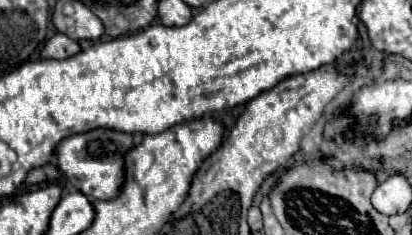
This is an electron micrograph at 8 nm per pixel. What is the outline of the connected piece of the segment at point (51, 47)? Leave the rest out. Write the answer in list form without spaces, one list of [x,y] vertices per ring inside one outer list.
[[[56,33],[54,37],[46,39],[42,51],[40,51],[40,57],[46,57],[46,59],[66,59],[74,53],[80,51],[80,43],[72,41],[70,37],[62,35],[62,33]]]

